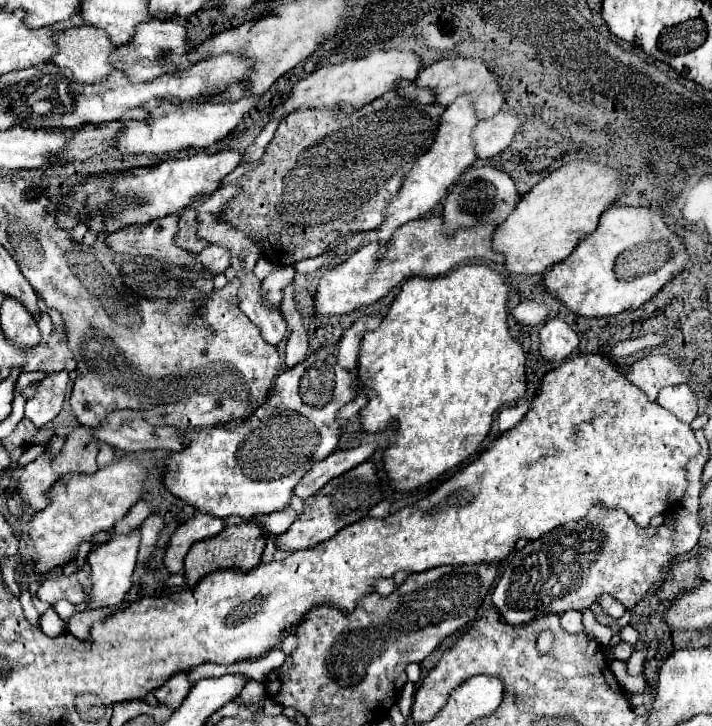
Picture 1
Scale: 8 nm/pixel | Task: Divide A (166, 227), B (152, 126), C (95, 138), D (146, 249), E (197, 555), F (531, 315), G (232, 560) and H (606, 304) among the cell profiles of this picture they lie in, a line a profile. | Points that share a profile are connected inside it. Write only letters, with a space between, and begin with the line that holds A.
A D
B
C
E G
F
H

